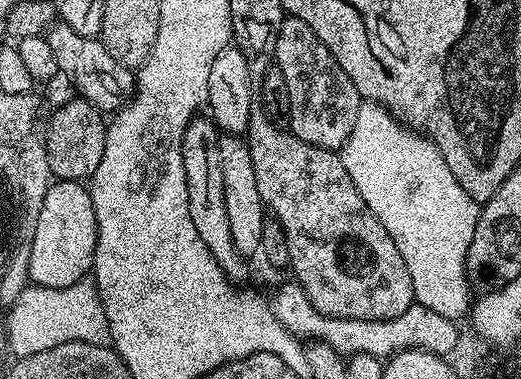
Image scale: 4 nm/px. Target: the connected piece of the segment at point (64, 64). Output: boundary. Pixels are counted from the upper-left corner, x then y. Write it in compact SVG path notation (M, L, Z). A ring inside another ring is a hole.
M60 20L55 21L44 37L48 40L48 48L52 48L52 56L56 56L58 74L66 77L87 102L94 103L103 112L117 112L126 105L134 93L135 71L112 60L108 48L104 48L98 38L80 36Z

